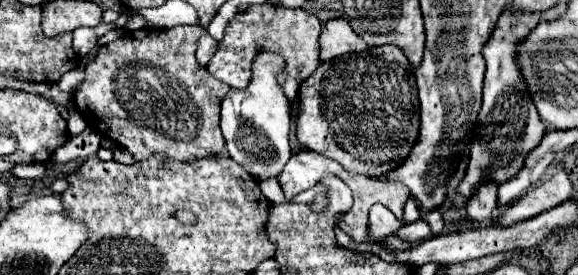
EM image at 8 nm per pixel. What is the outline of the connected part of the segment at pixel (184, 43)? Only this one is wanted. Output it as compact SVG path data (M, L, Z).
M175 26L175 28L169 28L169 30L151 30L151 28L145 28L145 30L135 30L135 32L125 32L121 38L105 44L105 48L99 50L99 56L95 58L95 62L87 64L85 66L85 78L83 82L79 84L79 88L75 90L73 94L73 102L77 106L77 110L83 114L83 118L87 120L89 126L93 126L95 130L99 132L105 132L105 136L113 142L117 142L119 146L127 148L127 152L131 152L137 160L147 160L147 156L153 156L153 154L163 154L171 160L187 160L189 156L197 156L197 158L207 158L207 156L215 156L219 154L223 148L225 148L225 140L223 140L223 134L219 130L219 106L221 106L221 100L225 98L225 94L229 92L229 84L223 84L221 80L217 80L215 76L211 76L207 72L207 68L199 66L199 62L195 60L195 40L203 34L203 30L199 26Z

